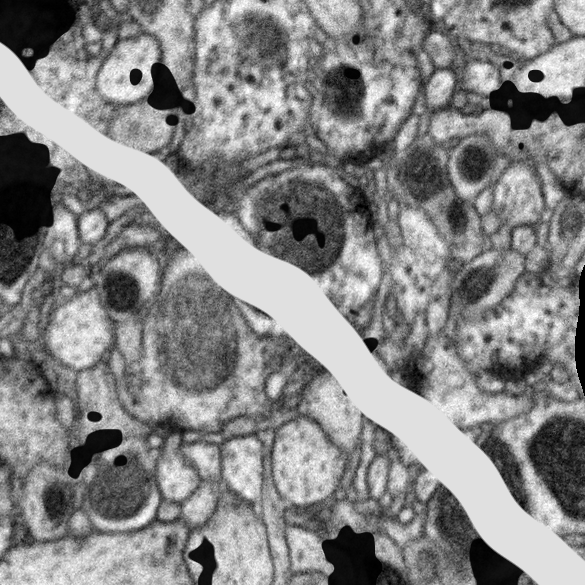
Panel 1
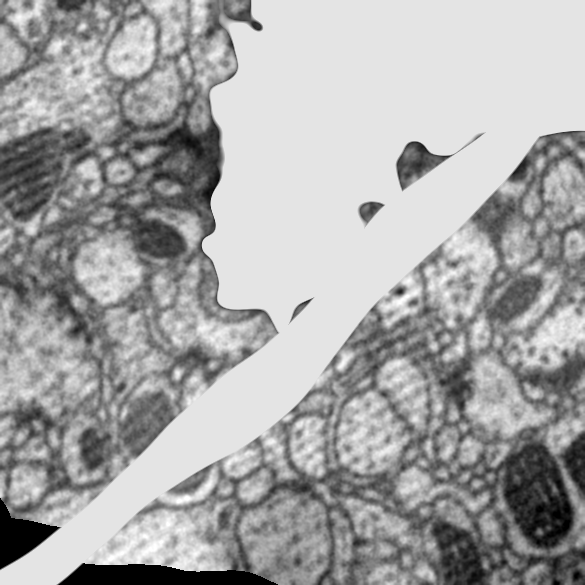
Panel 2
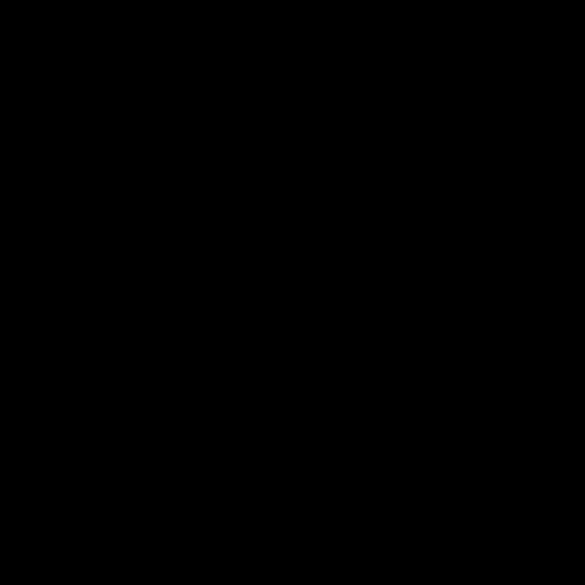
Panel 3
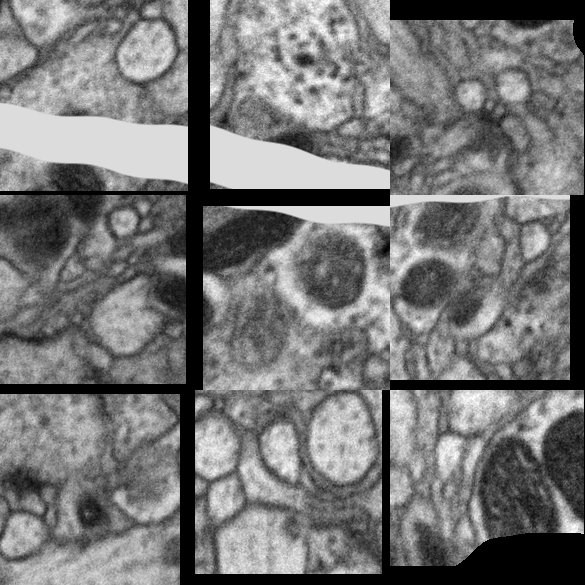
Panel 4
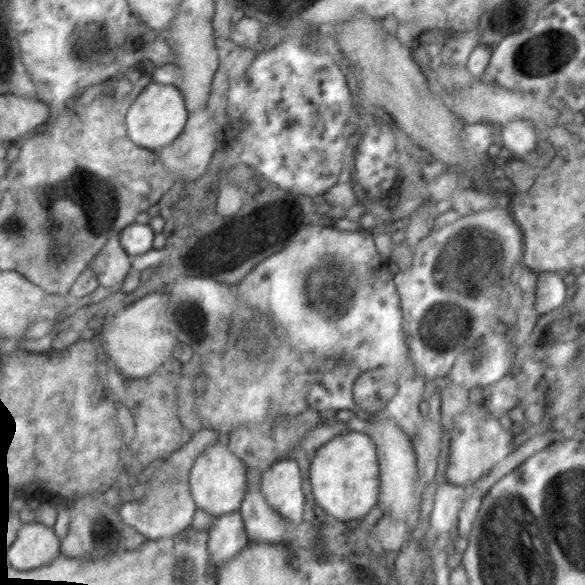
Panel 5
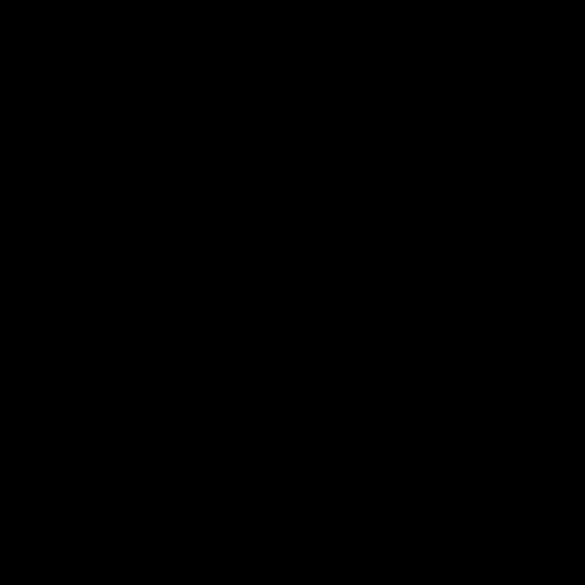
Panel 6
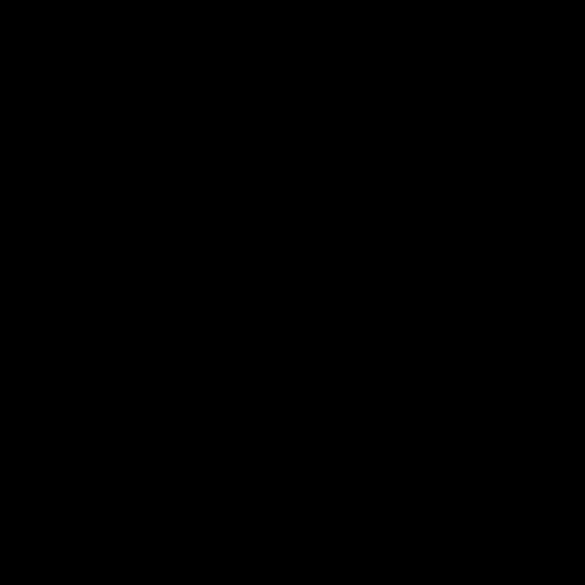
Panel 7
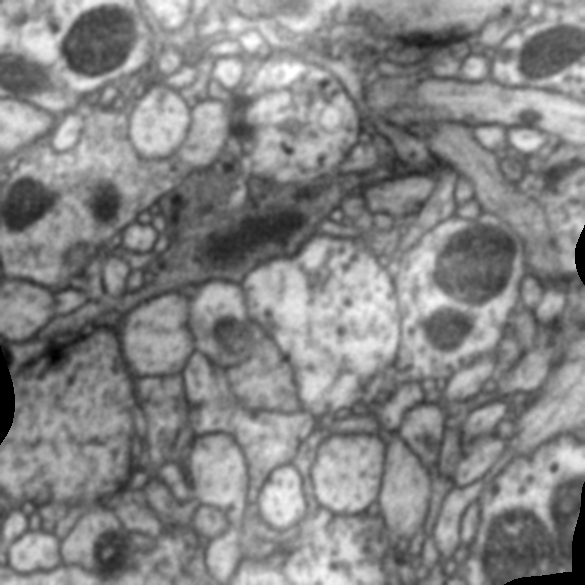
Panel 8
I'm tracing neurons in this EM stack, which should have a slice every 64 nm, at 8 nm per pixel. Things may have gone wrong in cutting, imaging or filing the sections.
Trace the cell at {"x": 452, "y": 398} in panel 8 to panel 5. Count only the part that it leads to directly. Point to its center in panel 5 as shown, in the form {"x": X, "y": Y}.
{"x": 488, "y": 361}

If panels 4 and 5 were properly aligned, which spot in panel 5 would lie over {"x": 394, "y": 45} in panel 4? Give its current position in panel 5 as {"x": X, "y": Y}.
{"x": 400, "y": 81}

